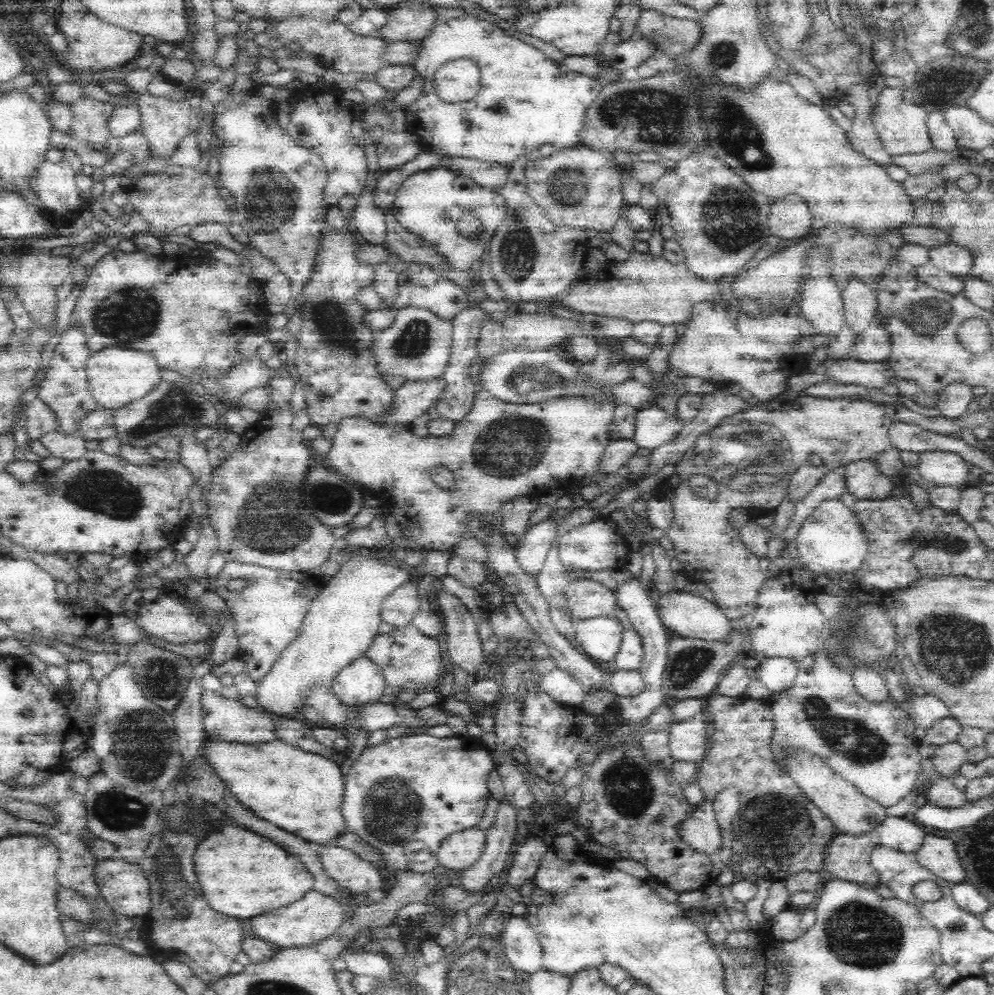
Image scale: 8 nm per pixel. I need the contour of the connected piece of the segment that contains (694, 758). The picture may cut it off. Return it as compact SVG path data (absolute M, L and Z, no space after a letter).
M702 711L682 722L674 722L670 726L670 756L674 761L700 764L709 748L711 722L709 713Z

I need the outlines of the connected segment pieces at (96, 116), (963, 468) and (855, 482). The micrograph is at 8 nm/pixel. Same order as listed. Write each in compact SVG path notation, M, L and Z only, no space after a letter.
M81 97L71 104L72 124L69 135L88 144L90 150L101 151L110 137L109 120L115 105Z
M955 452L919 453L917 466L920 476L938 486L963 488L968 480L971 465Z
M855 460L843 466L840 471L846 492L857 500L886 499L897 488L896 480L880 474L872 460Z

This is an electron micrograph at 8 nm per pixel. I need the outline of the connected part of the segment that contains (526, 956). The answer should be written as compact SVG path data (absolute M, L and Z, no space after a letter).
M508 916L499 940L515 971L531 975L543 968L542 945L524 917Z

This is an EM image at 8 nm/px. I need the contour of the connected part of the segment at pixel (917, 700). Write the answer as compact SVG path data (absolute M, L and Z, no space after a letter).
M907 695L903 698L901 707L909 712L916 728L928 730L941 718L950 717L948 707L936 696Z

